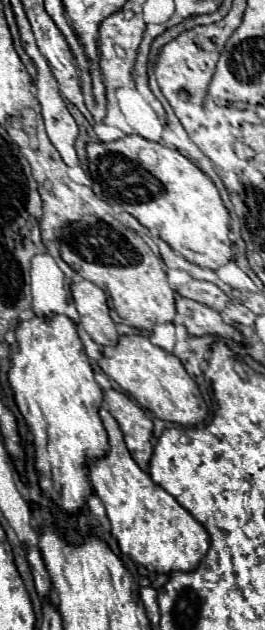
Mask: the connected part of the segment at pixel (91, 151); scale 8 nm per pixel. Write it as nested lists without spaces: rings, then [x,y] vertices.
[[[137,134],[113,142],[87,144],[87,156],[93,192],[115,212],[133,214],[153,236],[165,240],[173,252],[201,268],[217,270],[231,262],[229,212],[211,178],[189,158]]]

